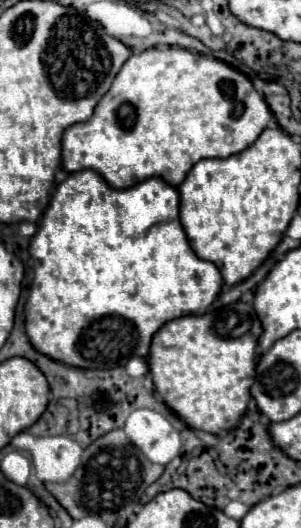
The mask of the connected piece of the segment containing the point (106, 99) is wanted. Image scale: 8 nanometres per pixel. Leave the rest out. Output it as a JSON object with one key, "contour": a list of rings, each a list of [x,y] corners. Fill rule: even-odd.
{"contour":[[[152,47],[134,53],[124,63],[110,91],[98,101],[94,115],[86,123],[76,123],[64,131],[62,167],[68,173],[94,169],[114,189],[124,189],[150,177],[160,177],[168,185],[178,187],[200,159],[222,159],[250,147],[268,127],[270,119],[268,103],[238,69],[182,47]]]}

